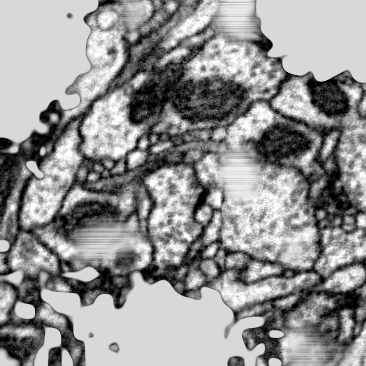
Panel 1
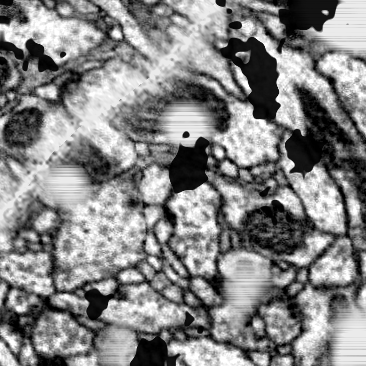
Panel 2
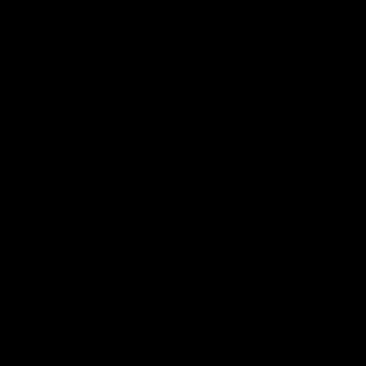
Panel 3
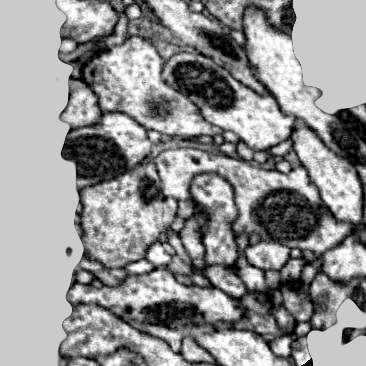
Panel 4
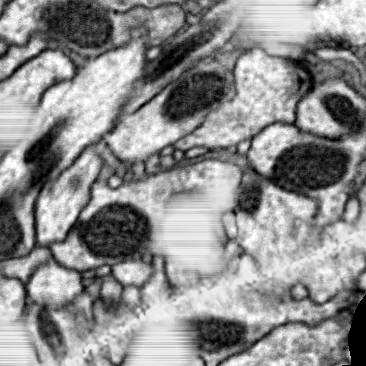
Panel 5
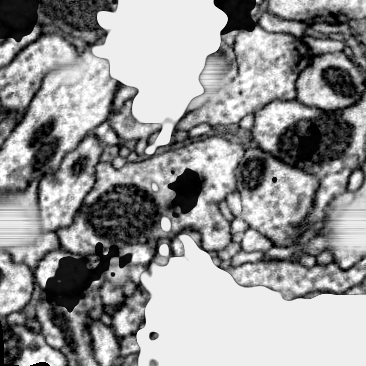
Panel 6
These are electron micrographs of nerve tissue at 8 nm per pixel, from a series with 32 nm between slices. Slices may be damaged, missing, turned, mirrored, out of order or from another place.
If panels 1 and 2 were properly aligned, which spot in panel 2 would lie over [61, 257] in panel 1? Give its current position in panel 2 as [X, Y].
[307, 263]

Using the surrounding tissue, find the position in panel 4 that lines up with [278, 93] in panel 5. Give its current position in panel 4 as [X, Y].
[116, 82]

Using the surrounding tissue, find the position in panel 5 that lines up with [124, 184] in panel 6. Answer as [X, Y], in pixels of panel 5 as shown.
[120, 202]

